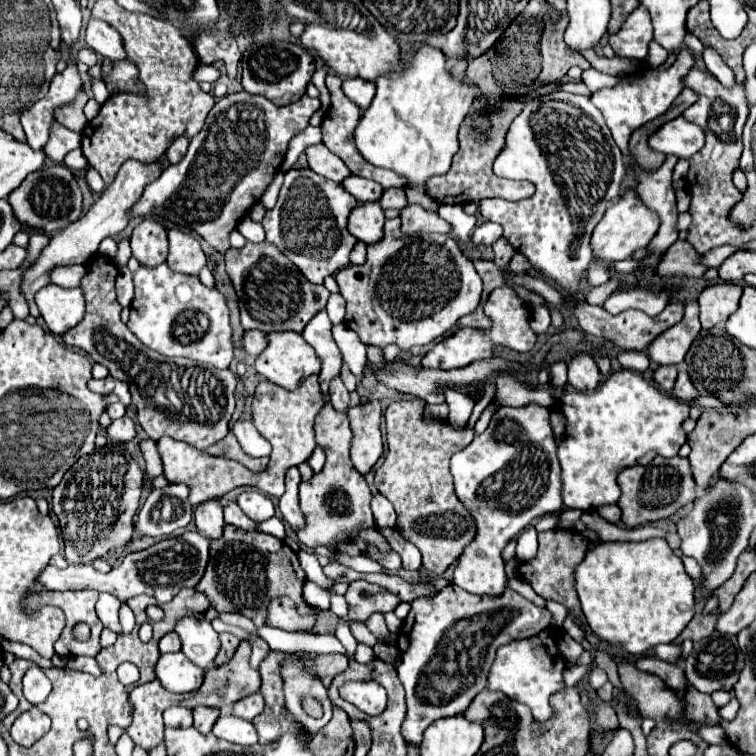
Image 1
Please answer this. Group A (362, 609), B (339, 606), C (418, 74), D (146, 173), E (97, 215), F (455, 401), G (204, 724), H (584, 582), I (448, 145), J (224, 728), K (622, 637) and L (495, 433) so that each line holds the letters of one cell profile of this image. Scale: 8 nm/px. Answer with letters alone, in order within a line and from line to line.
A
B
C I
D E
F
G
H K
J
L

